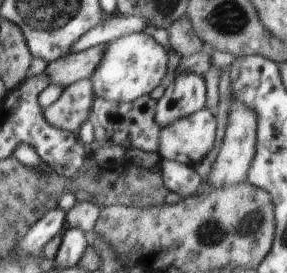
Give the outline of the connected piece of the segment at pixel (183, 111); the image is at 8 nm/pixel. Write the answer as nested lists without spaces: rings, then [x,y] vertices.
[[[182,71],[175,76],[163,96],[157,100],[156,122],[164,128],[178,119],[202,110],[206,102],[204,76]]]

